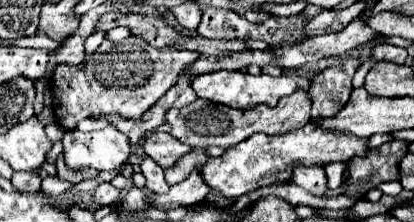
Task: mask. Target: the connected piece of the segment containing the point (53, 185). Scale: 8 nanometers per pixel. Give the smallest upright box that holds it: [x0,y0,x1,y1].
[42,177,66,195]

